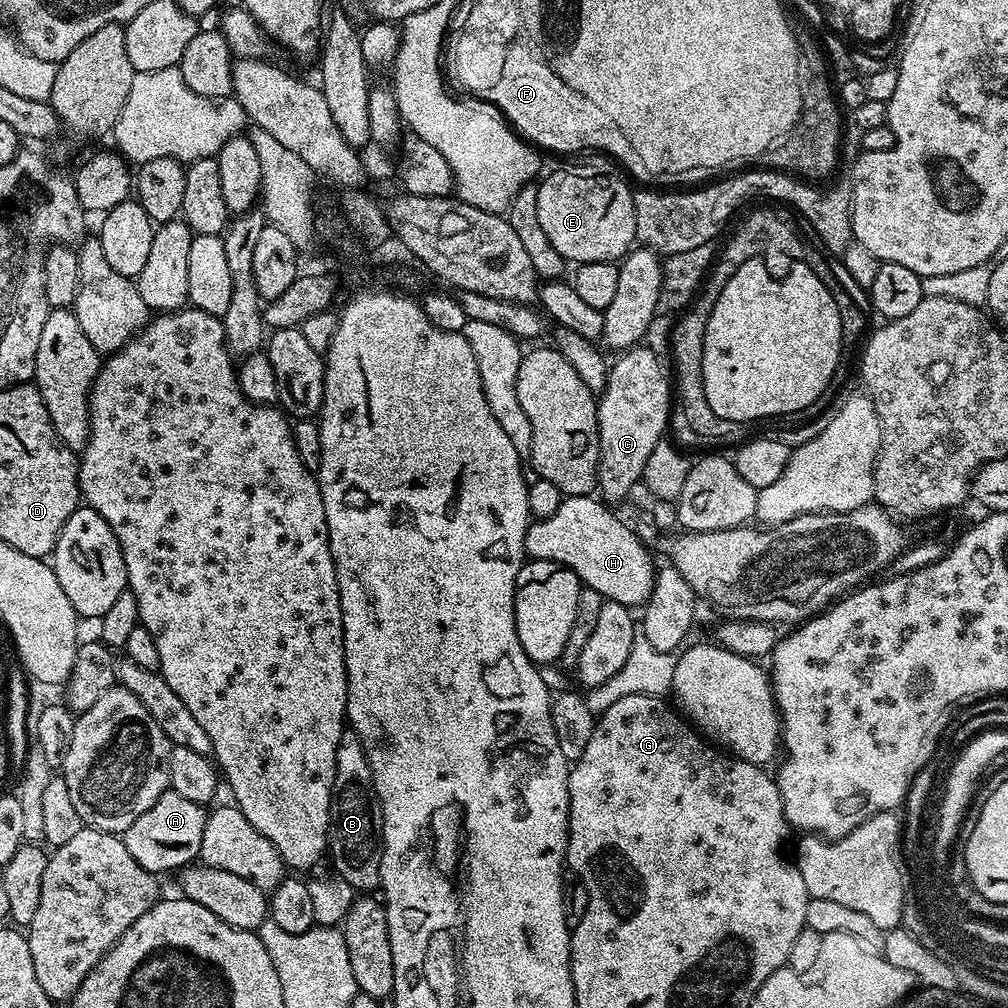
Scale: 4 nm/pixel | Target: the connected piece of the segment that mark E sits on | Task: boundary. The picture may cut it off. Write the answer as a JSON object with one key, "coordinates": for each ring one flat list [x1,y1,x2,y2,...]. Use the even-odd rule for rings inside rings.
{"coordinates":[[579,170,573,172,552,172,538,184,538,222,546,230,546,238,554,242,554,250,562,254,565,261,573,265,590,262,616,262,628,255,637,243,636,219,634,218,633,189,628,188,629,181,616,180,615,175,606,177,586,177]]}

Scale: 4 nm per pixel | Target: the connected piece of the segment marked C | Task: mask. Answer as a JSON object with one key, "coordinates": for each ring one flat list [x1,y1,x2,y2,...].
{"coordinates":[[633,346,621,351,616,361,612,360,608,369,608,381,599,393,596,406,598,430,600,431,600,470,596,473,598,492,609,505,616,506,632,492,635,484,644,479,644,467,650,459,654,446,665,439,664,428,670,424,670,409,674,403,674,392,670,387,670,376,665,365,646,346]]}

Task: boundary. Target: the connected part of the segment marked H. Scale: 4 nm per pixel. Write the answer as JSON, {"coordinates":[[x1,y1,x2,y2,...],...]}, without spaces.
{"coordinates":[[592,494,565,496,554,514,529,523,524,551,528,560,558,562,572,568,583,587,598,590,605,600,643,606,647,604,656,581,652,556,644,549,647,548,645,541,611,511,615,512,603,499]]}

